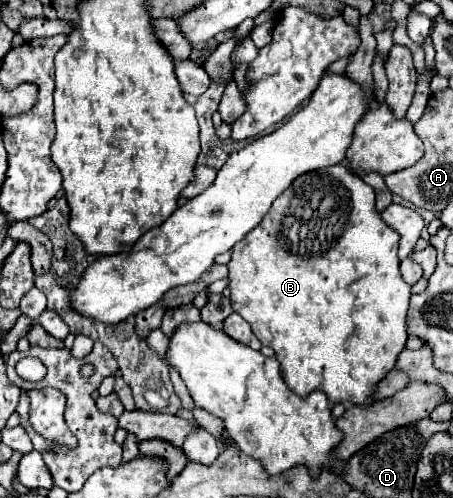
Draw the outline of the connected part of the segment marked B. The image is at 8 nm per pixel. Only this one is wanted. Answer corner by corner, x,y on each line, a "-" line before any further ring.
342,163
326,167
326,169
310,171
310,173
300,175
298,179
294,179
292,187
286,189
272,203
270,211
266,213
266,219
262,219
262,223
258,223
258,227
254,227
254,231
250,231
250,235
244,235
244,239
234,245
234,253
232,253
232,259
228,263
228,269
230,269
228,289
230,289
232,309
242,319
246,319
250,323
252,333
260,339
262,345
268,345
268,347
274,349
276,359
280,361
280,369
282,369
282,377
284,377
286,385
300,397
306,397
312,391
324,391
332,405
352,401
354,405
368,407
368,405
374,403
372,395
376,391
376,385
396,365
396,359
406,345
406,339
408,339
406,311
409,308
410,285
400,275
400,261
398,261
398,255
396,255
400,235
394,233
394,229
390,229
382,221
380,213
376,211
374,199
376,199
374,189
370,185
366,185
350,169
346,169
346,165
342,165

